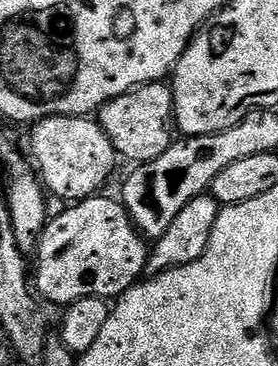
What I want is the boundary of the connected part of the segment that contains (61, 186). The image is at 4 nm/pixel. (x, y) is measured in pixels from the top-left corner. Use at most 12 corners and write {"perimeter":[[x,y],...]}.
{"perimeter":[[90,117],[33,122],[30,153],[47,194],[103,192],[116,154]]}

